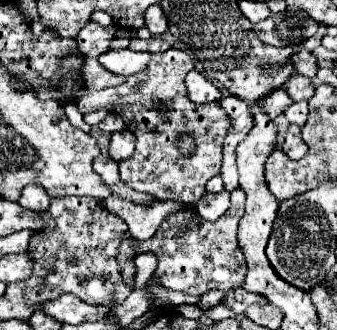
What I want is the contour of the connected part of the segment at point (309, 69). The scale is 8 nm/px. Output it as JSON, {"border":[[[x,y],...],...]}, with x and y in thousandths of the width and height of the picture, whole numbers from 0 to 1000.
{"border":[[[893,152],[881,164],[864,170],[864,194],[881,212],[881,224],[899,224],[911,236],[929,236],[941,218],[941,194],[935,194],[935,170],[917,152]]]}

